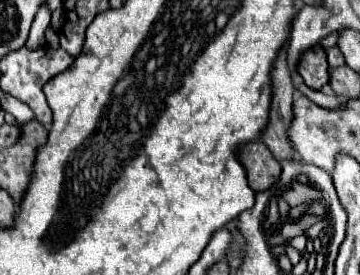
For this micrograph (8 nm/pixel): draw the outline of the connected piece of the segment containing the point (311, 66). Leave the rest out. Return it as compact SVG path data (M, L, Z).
M313 45L311 49L307 49L297 63L297 73L303 77L305 85L309 85L311 89L319 91L323 85L327 85L329 65L325 57L325 49L321 45Z

